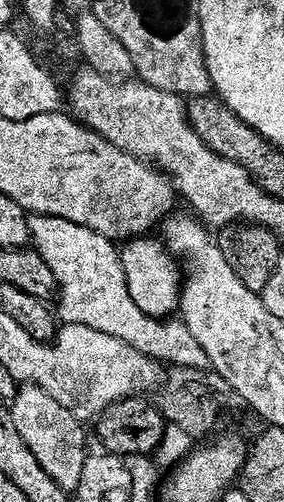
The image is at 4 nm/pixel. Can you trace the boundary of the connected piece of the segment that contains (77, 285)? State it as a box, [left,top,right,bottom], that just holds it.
[28,215,211,368]

